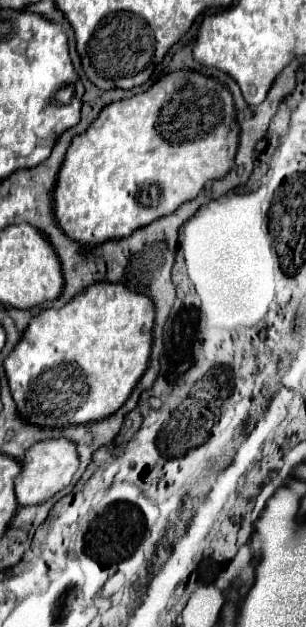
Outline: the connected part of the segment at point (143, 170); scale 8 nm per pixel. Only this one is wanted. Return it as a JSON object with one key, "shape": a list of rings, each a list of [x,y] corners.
{"shape":[[[197,71],[169,73],[147,91],[105,105],[89,129],[75,135],[59,169],[55,189],[51,191],[55,223],[69,239],[89,247],[129,237],[135,229],[195,199],[209,179],[223,177],[235,163],[237,143],[239,127],[235,127],[235,103],[227,87]]]}

